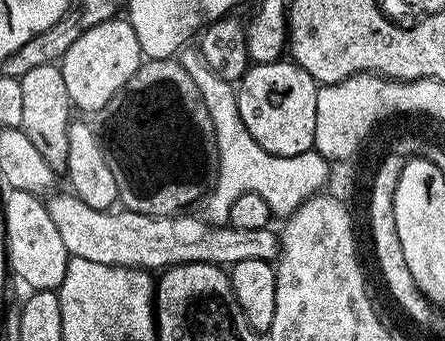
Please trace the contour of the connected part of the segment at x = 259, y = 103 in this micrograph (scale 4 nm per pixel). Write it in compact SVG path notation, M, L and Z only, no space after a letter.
M292 60L250 64L236 86L239 119L243 119L243 127L251 131L251 139L255 139L263 151L271 151L271 155L290 157L310 152L315 139L318 88L313 77L294 65Z

